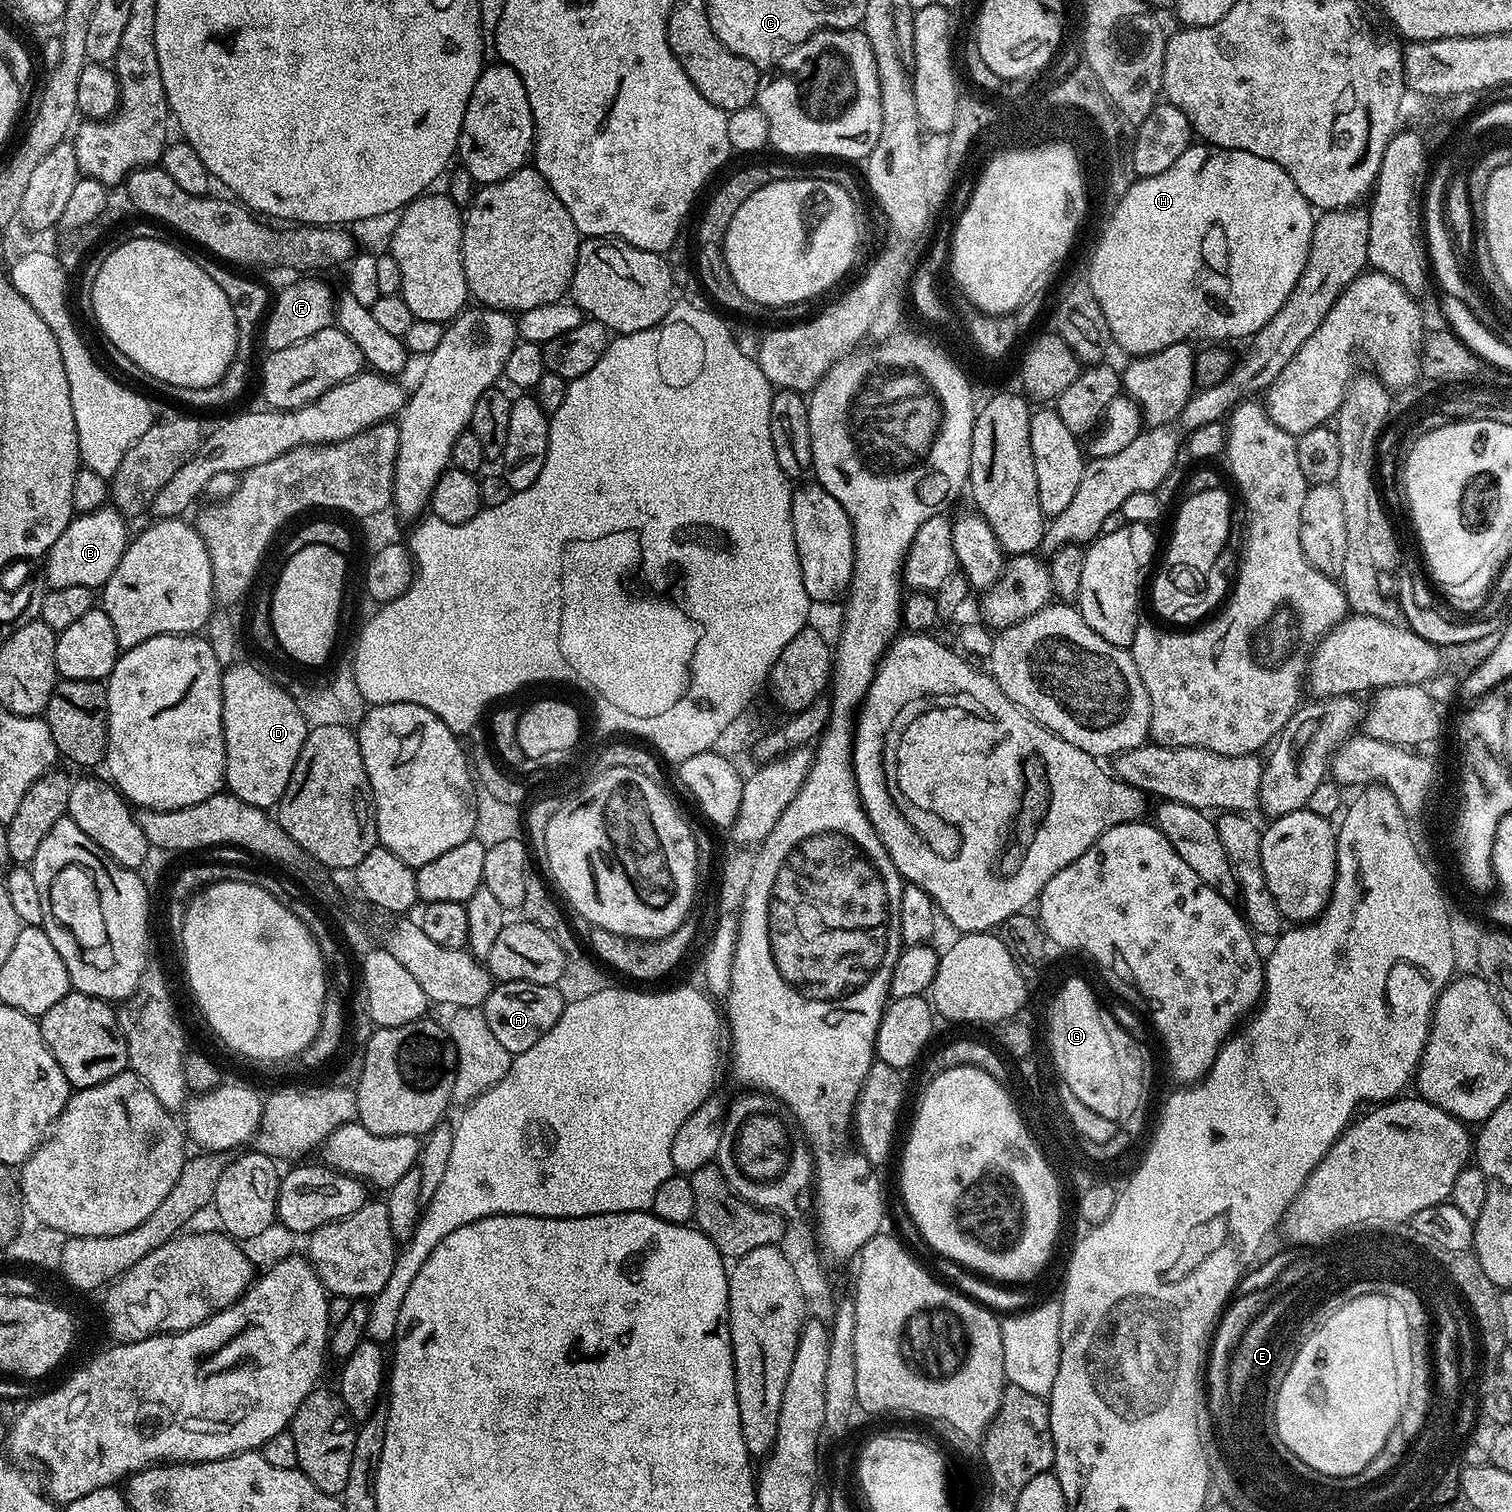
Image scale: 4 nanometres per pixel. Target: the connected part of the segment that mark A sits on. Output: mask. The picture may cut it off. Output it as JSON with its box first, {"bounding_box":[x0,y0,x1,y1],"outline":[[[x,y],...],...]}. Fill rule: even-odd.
{"bounding_box":[482,980,564,1054],"outline":[[[506,980],[493,987],[482,1009],[486,1023],[498,1038],[499,1044],[515,1054],[530,1050],[530,1046],[534,1046],[534,1042],[538,1042],[538,1038],[542,1038],[542,1034],[546,1034],[546,1030],[558,1022],[564,1006],[562,994],[553,985]]]}

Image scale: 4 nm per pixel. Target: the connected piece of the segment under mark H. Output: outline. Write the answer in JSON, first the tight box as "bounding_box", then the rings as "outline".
{"bounding_box":[1086,142,1314,357],"outline":[[[1207,142],[1193,143],[1191,148],[1170,166],[1170,170],[1153,176],[1141,176],[1133,179],[1124,196],[1115,201],[1116,209],[1096,244],[1096,253],[1092,256],[1092,265],[1088,268],[1086,283],[1092,289],[1094,298],[1098,298],[1098,306],[1102,306],[1102,314],[1106,314],[1106,326],[1110,326],[1115,347],[1129,352],[1129,357],[1149,356],[1166,346],[1202,342],[1228,342],[1226,340],[1240,340],[1256,335],[1278,310],[1290,298],[1290,290],[1302,278],[1302,270],[1306,266],[1306,258],[1310,254],[1312,241],[1312,225],[1314,223],[1314,209],[1309,204],[1302,190],[1294,186],[1294,178],[1286,174],[1282,166],[1270,162],[1266,158],[1258,158],[1258,154],[1250,154],[1246,150],[1233,148],[1218,148]]]}

